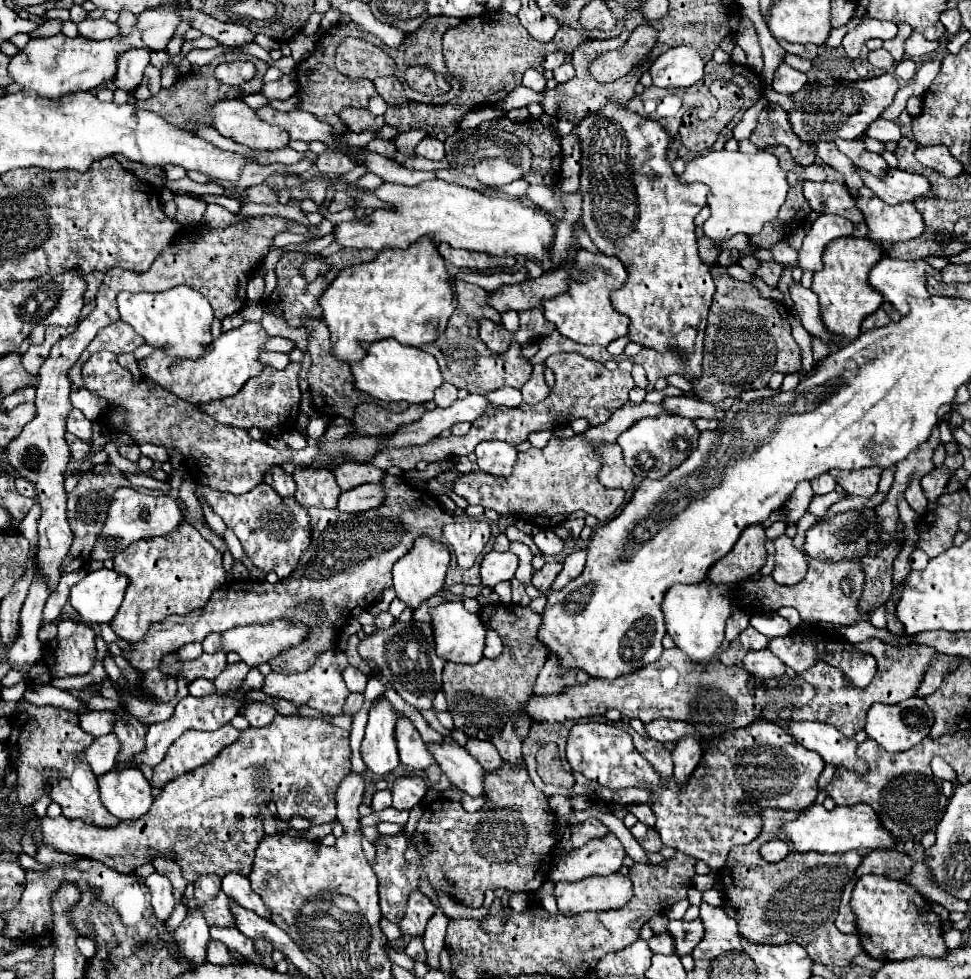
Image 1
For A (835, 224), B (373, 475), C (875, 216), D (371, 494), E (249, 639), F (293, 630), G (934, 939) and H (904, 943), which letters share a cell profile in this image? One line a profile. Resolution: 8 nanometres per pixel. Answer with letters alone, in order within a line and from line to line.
A
B
C
D
E F
G H

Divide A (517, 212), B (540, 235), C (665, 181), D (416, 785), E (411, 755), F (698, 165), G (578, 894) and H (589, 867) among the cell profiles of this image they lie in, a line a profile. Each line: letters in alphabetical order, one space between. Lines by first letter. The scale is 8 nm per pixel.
A B
C
D
E
F
G
H

